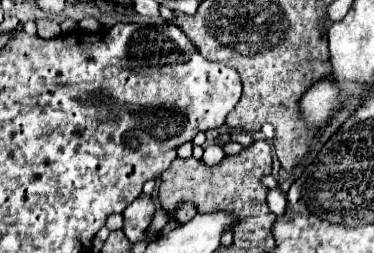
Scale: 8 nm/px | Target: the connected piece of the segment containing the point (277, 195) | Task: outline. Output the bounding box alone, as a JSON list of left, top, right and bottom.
[268,188,288,216]

